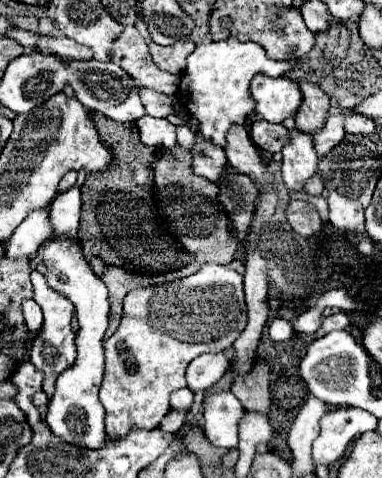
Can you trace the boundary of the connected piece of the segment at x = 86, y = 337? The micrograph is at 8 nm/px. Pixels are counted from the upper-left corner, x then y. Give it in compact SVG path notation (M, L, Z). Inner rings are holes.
M50 237L46 239L36 253L34 263L44 263L48 273L46 281L56 293L70 299L76 307L78 331L76 331L76 361L72 367L62 371L56 379L56 391L48 405L46 423L54 435L62 437L66 443L100 449L106 443L104 431L104 407L98 399L102 373L104 373L104 333L108 329L108 289L104 281L92 271L90 263L86 261L82 247L78 241L70 237Z

